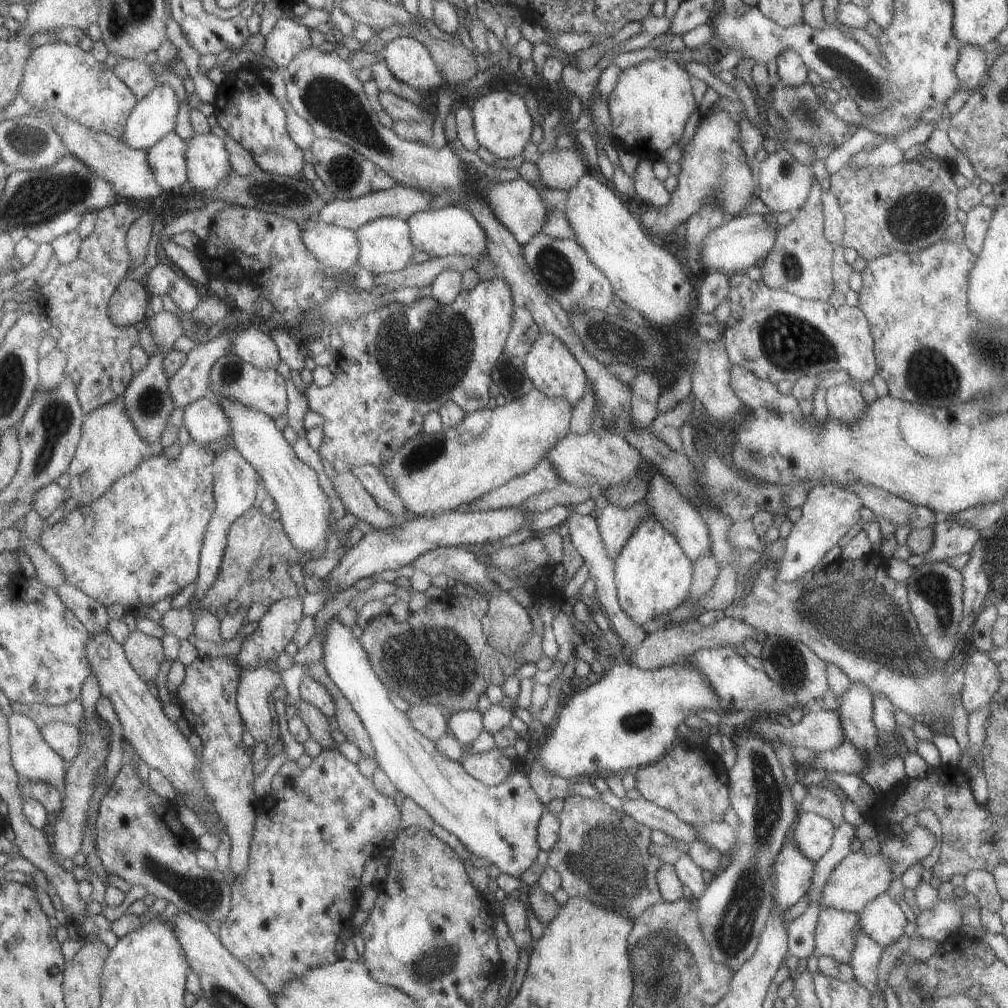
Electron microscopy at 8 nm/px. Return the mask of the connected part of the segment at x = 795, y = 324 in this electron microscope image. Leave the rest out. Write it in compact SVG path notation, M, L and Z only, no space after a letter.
M745 272L733 273L727 280L730 284L726 296L730 302L730 315L725 323L726 328L721 332L720 342L731 365L741 366L773 385L779 381L793 384L800 377L813 377L827 370L846 373L850 382L855 385L871 382L876 374L872 336L869 335L868 323L861 310L846 304L835 310L827 301L801 299L778 289L770 289L760 280L750 280Z

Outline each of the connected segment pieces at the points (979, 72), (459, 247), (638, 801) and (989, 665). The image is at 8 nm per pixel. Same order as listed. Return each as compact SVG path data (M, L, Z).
M965 46L960 48L953 75L958 83L958 89L971 92L977 89L979 80L985 73L986 52L982 48Z
M447 206L436 211L421 211L409 218L411 226L411 240L417 251L427 252L433 257L463 254L465 256L479 256L485 250L485 230L473 218L467 206Z
M637 796L635 800L623 798L621 801L621 811L650 831L659 830L685 844L701 841L691 825L681 822L672 813L653 805L653 802L645 801L641 796Z
M976 651L964 661L964 680L958 693L962 708L971 713L991 701L1000 686L998 664L987 653Z

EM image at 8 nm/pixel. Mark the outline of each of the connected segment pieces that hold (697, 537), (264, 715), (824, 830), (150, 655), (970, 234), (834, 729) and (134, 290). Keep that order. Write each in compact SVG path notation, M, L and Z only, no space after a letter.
M654 472L650 477L647 493L643 498L650 509L656 522L670 535L673 536L683 555L693 564L699 558L711 554L708 527L695 512L693 506L678 493L675 487L659 472Z
M268 667L241 668L241 684L238 690L238 706L246 730L256 742L270 745L275 740L276 730L271 719L269 700L271 694L283 685L282 676Z
M800 810L790 833L800 852L813 862L829 849L833 834L834 827L828 819Z
M135 630L125 638L123 646L137 674L155 685L159 668L167 660L163 654L161 638Z
M979 204L966 213L965 222L963 222L962 243L975 257L981 249L992 212L993 209Z
M804 709L801 720L789 728L758 718L751 732L767 739L771 744L773 741L780 741L792 748L803 747L817 753L837 749L844 742L837 709L820 709L817 712Z
M124 278L109 304L109 318L121 328L129 328L137 322L147 321L151 315L150 292L144 278Z

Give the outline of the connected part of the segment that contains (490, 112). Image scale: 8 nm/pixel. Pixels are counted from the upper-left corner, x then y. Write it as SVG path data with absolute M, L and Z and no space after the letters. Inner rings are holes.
M506 90L488 91L473 102L472 111L473 130L478 146L483 146L496 158L513 158L521 154L525 144L529 142L533 122L520 95Z

